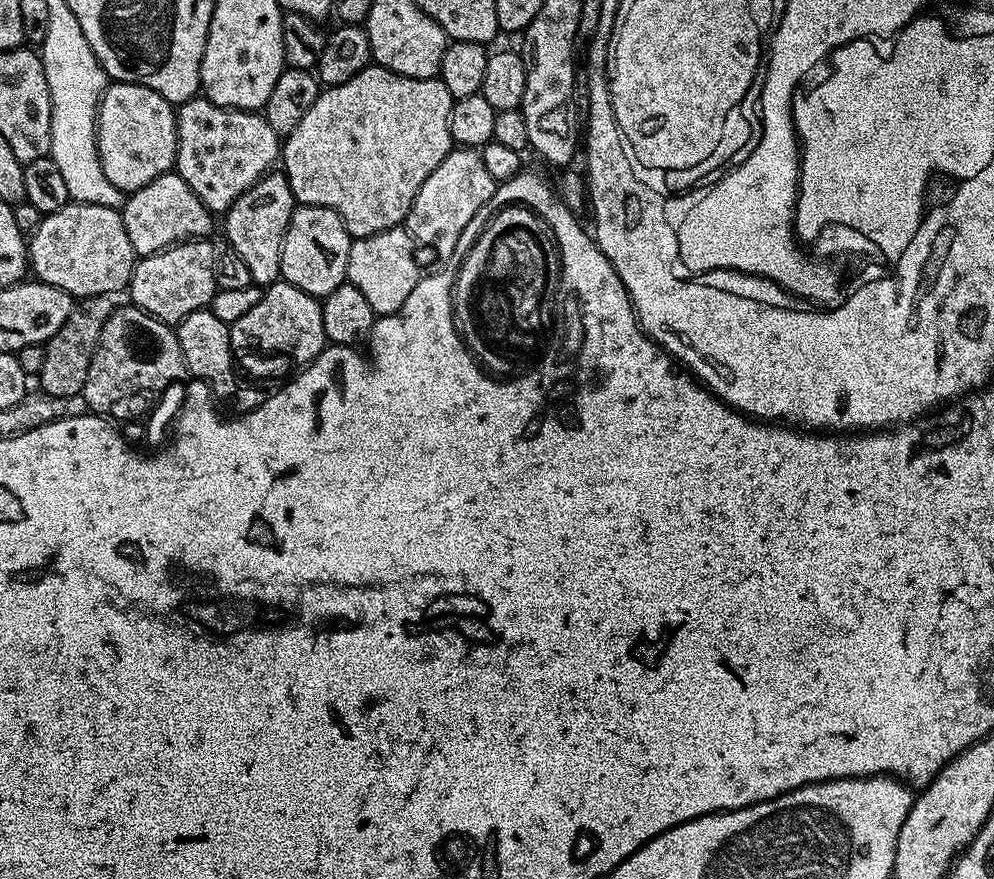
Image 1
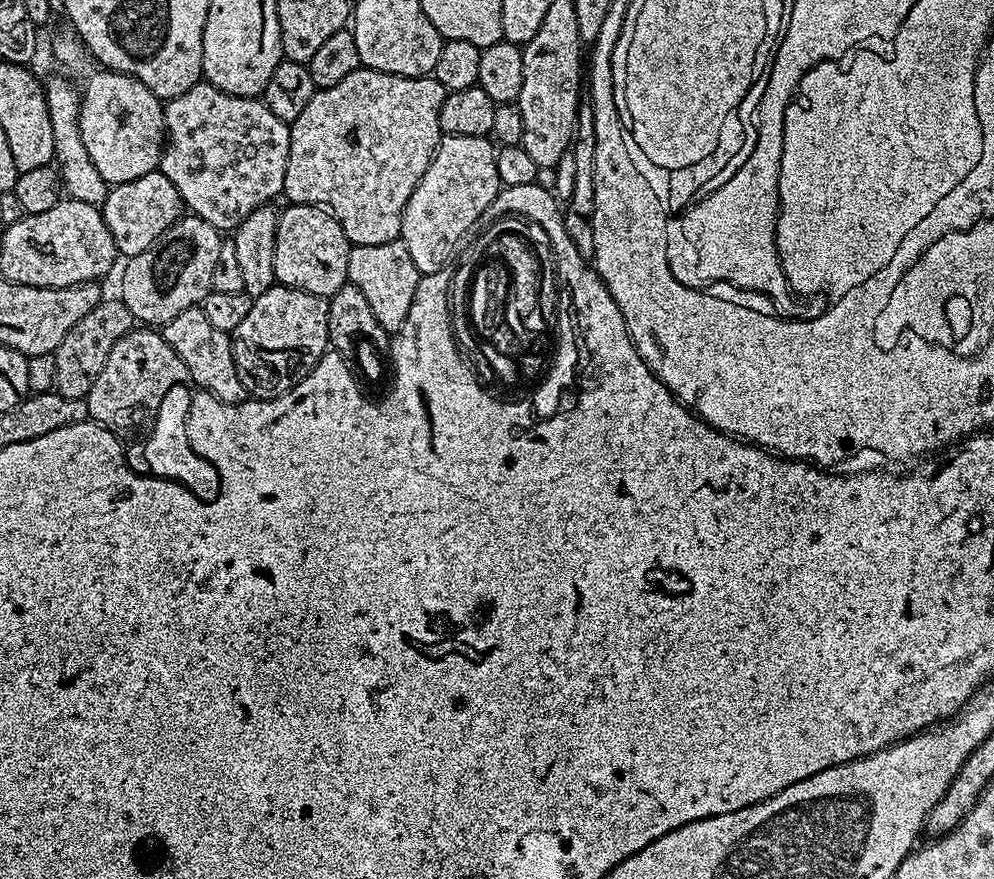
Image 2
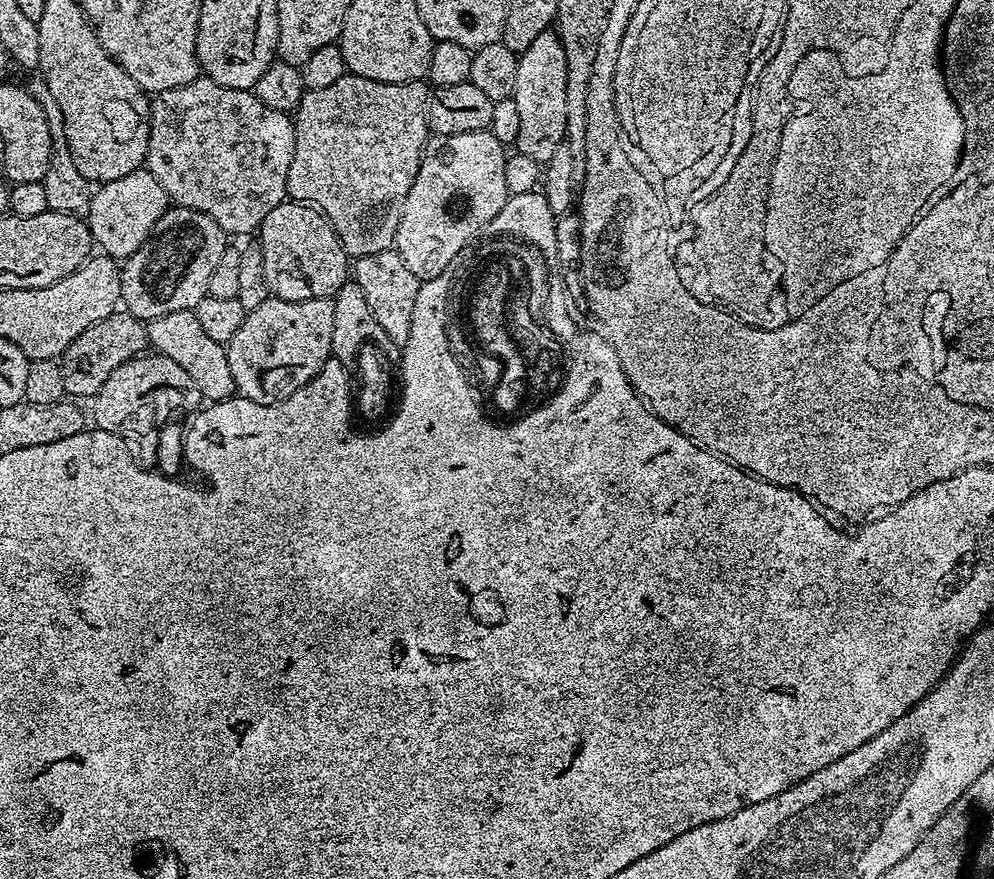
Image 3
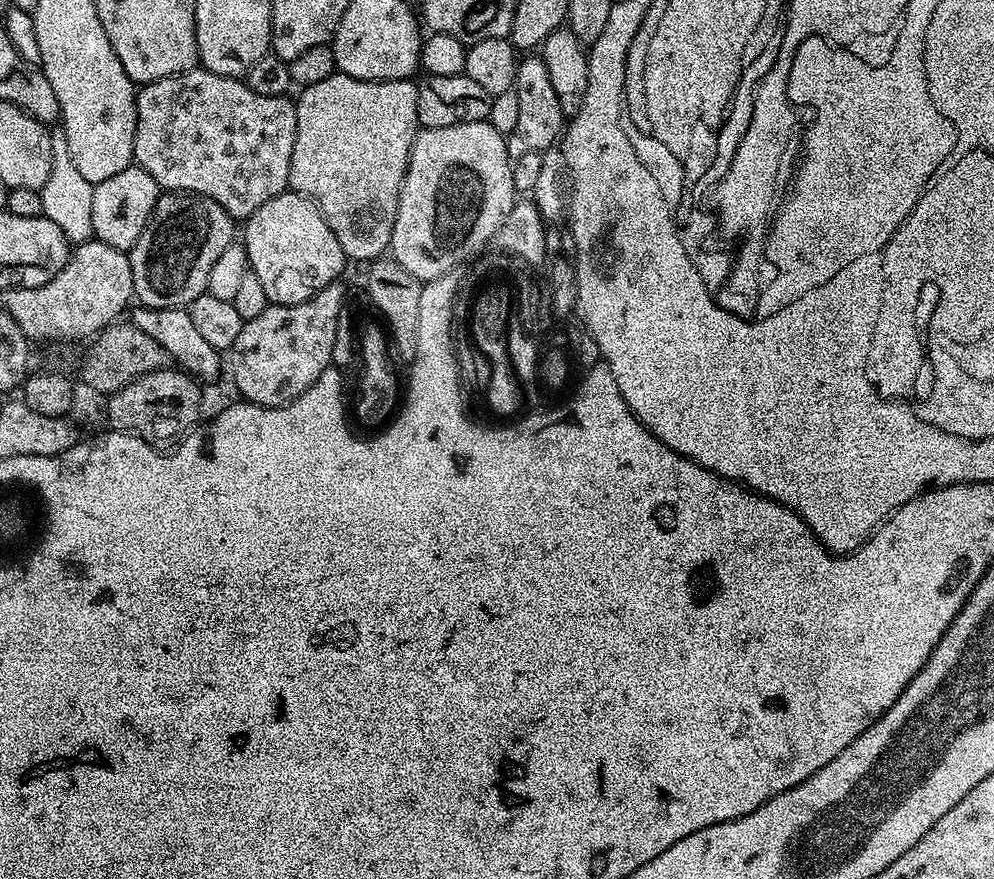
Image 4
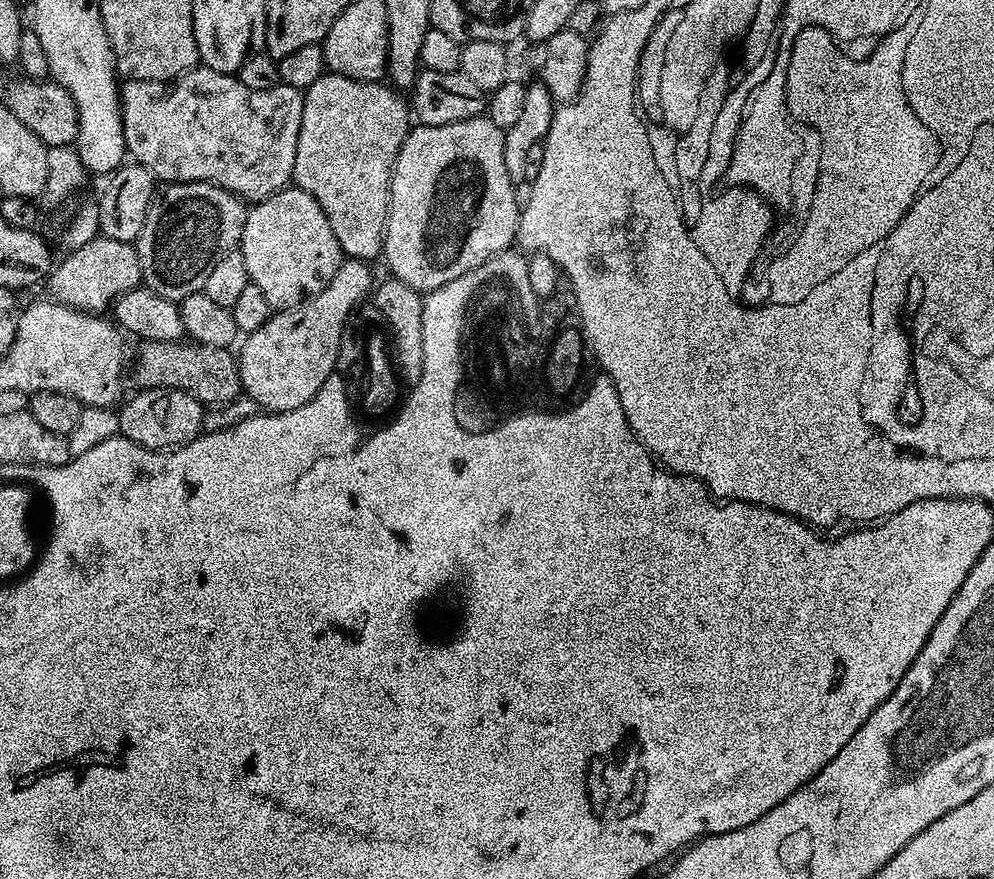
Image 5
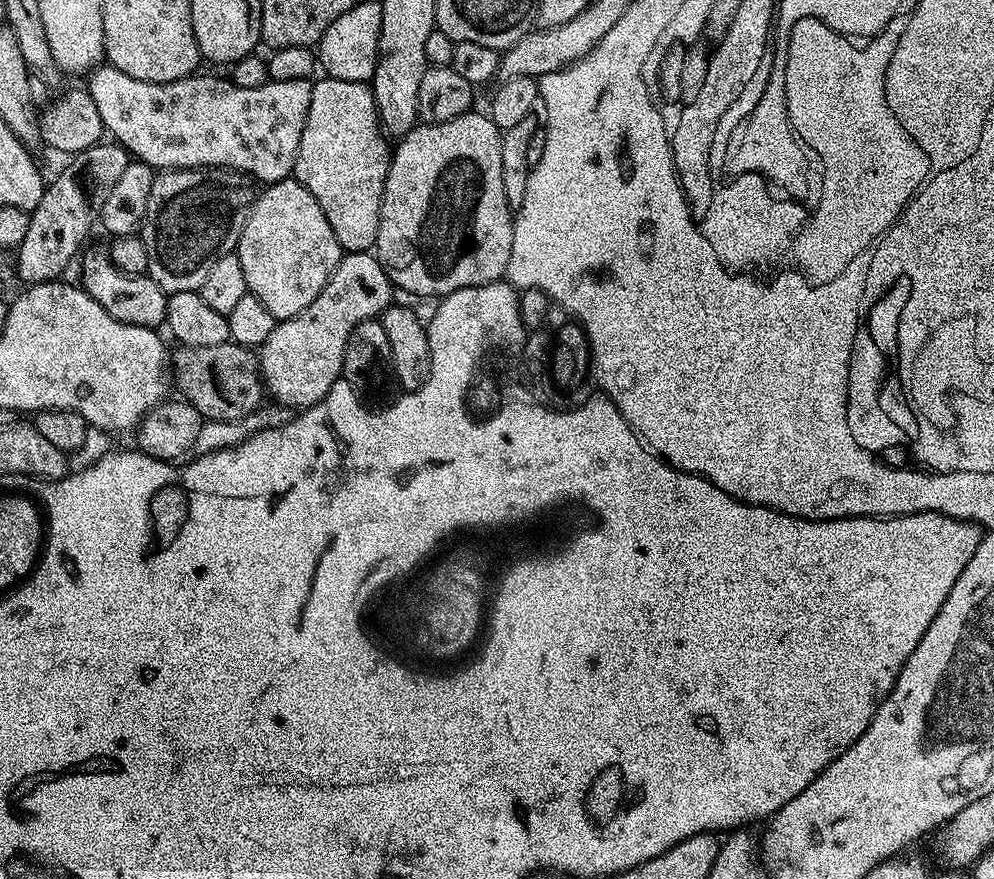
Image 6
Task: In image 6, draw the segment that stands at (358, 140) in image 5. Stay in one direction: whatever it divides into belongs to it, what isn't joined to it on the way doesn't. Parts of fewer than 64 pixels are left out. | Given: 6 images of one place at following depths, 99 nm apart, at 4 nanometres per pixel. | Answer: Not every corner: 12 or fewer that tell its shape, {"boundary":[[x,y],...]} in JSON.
{"boundary":[[316,80],[292,176],[375,249],[390,144],[371,87]]}

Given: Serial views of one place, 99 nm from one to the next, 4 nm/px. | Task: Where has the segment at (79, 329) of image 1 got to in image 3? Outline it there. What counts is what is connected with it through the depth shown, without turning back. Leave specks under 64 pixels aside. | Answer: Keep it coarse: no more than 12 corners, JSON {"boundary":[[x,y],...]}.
{"boundary":[[126,310],[94,322],[59,361],[69,397],[149,347],[145,321]]}

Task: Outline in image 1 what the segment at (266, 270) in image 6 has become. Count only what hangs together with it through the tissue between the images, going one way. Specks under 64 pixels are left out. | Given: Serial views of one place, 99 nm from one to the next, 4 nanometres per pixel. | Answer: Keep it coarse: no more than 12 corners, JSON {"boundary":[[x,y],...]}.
{"boundary":[[297,207],[281,277],[317,298],[348,274],[353,237],[334,210]]}

